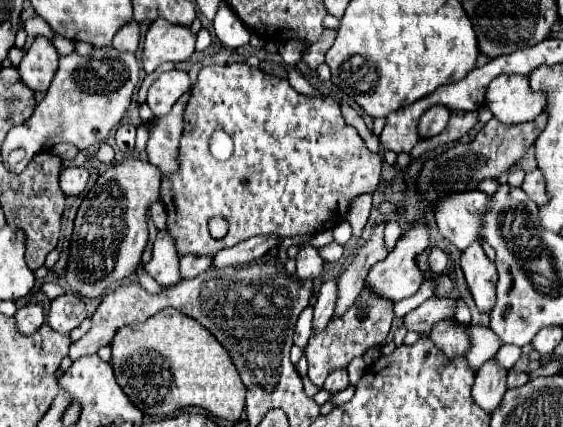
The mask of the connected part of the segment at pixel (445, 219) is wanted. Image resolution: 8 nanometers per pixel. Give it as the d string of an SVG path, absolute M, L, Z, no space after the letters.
M464 191L446 195L434 205L440 233L460 251L468 247L468 243L474 243L474 239L480 239L476 227L480 227L480 211L484 211L484 203L488 203L486 193Z

